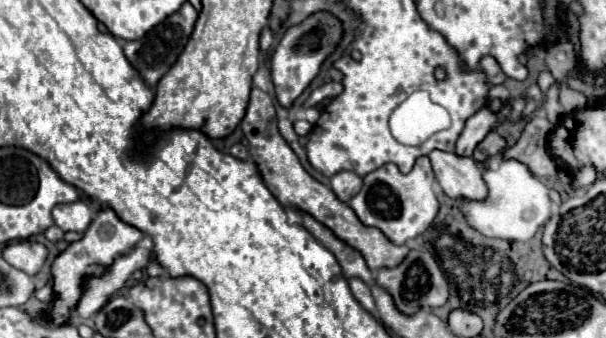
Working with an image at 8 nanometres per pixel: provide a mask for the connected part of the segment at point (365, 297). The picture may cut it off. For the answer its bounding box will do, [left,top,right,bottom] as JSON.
[349,279,375,315]

